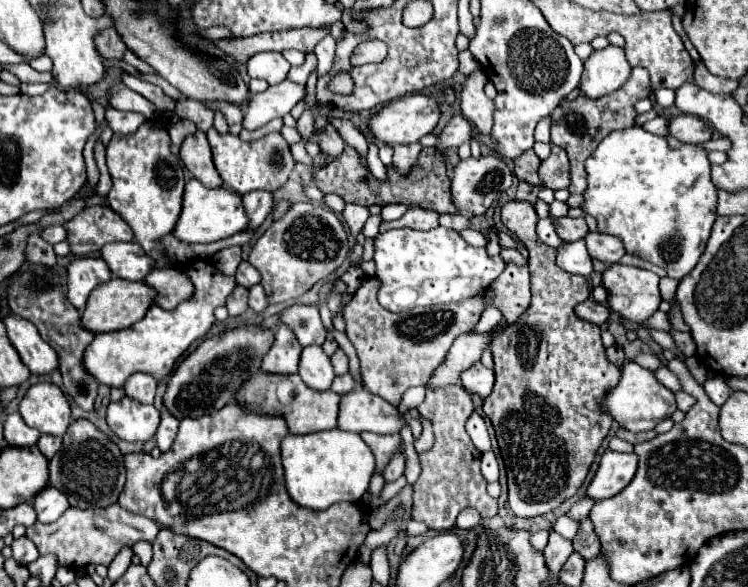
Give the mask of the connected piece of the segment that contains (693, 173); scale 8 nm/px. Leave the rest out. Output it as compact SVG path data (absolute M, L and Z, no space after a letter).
M643 128L611 132L609 138L605 138L585 162L589 186L583 194L583 210L597 220L599 232L621 238L629 254L635 254L657 266L665 266L669 278L681 280L693 270L703 254L717 216L717 188L711 182L709 166L707 152L697 144L683 144L681 148L673 150L667 146L663 136L651 134Z

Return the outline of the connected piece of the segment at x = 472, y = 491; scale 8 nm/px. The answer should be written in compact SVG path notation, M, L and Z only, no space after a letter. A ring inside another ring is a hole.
M459 386L427 390L425 410L433 422L435 442L433 448L419 454L421 474L413 484L413 520L427 524L429 530L449 532L463 508L475 508L481 520L489 520L497 514L497 500L487 494L487 482L481 474L481 452L471 444L465 434L465 422L473 412L471 396Z

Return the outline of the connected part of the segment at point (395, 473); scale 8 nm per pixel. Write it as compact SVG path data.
M399 450L399 452L393 456L393 460L389 462L389 466L383 470L385 482L387 482L387 484L389 484L389 482L395 482L395 480L403 474L403 468L405 468L405 456L403 456L403 450Z

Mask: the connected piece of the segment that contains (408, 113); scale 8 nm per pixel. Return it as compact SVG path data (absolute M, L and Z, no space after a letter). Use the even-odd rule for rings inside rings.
M407 94L403 98L389 102L379 112L371 114L367 126L369 126L375 140L395 146L395 144L419 142L425 134L435 130L437 122L439 122L439 102L435 98L425 96L425 94Z

